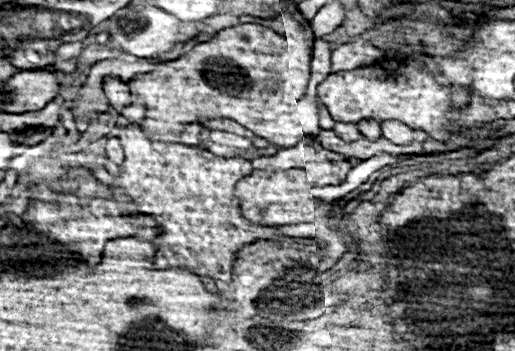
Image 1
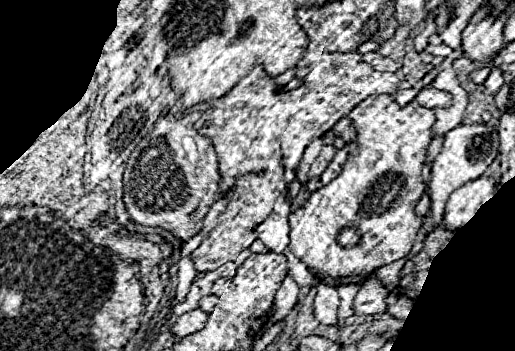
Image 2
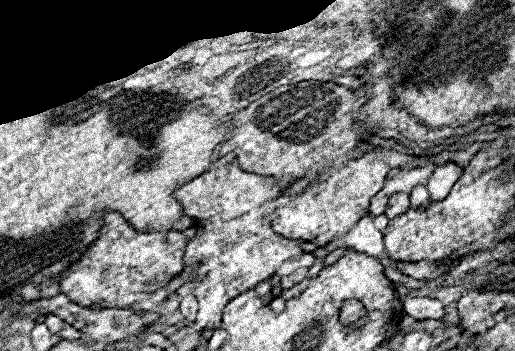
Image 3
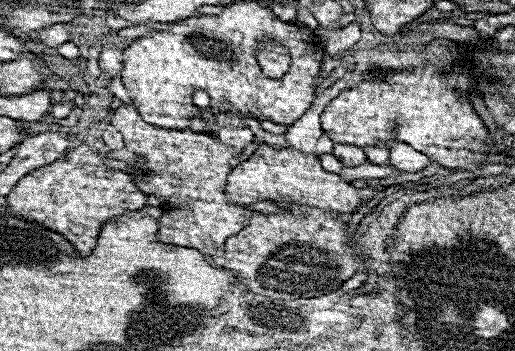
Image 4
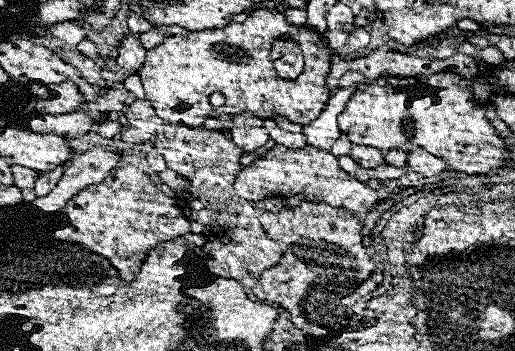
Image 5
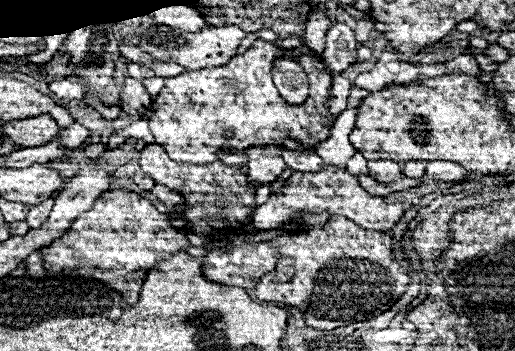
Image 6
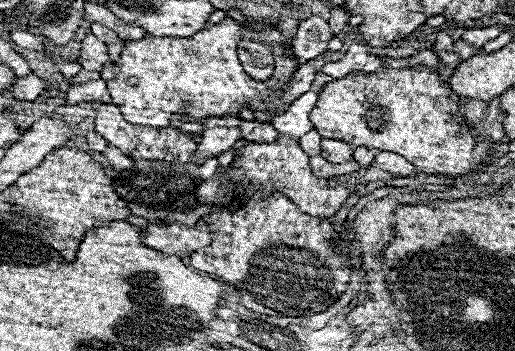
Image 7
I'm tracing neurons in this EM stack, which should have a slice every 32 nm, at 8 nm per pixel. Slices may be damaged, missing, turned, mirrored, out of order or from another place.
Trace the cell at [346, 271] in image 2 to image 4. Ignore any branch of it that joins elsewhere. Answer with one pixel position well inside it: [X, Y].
[161, 71]

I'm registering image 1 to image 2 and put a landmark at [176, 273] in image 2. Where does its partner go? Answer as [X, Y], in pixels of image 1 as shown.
[366, 182]

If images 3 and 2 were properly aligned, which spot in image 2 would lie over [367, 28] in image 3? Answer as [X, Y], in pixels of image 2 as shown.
[56, 211]

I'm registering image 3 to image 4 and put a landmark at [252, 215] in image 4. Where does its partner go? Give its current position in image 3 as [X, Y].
[278, 185]

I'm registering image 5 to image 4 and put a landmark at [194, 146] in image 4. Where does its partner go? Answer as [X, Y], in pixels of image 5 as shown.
[205, 143]

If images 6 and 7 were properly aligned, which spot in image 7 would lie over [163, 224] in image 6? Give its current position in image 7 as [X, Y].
[106, 189]

